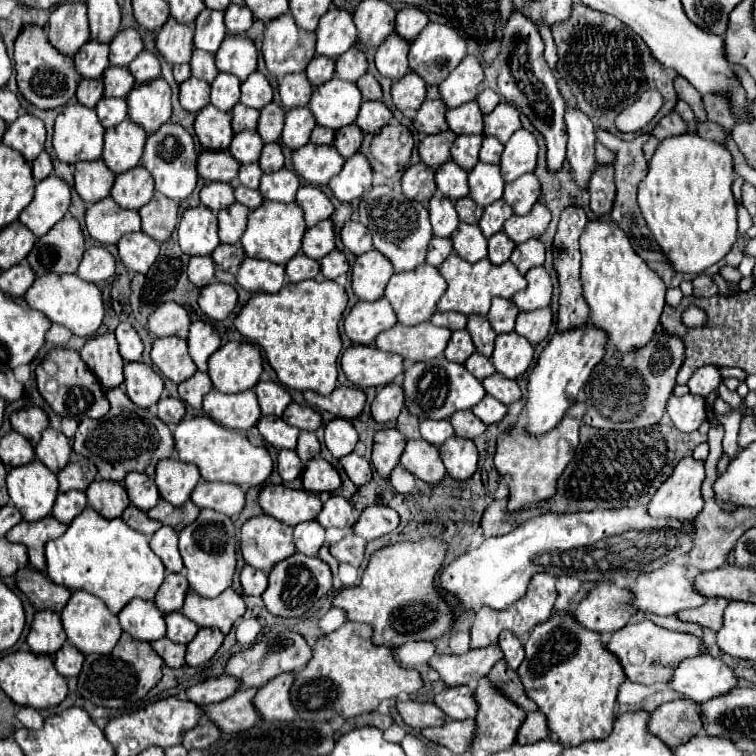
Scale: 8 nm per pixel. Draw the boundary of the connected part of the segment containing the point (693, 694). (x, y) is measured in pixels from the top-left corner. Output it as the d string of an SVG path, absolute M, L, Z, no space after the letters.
M699 655L679 663L669 687L683 693L687 699L703 703L711 697L731 693L737 687L737 675L721 659Z

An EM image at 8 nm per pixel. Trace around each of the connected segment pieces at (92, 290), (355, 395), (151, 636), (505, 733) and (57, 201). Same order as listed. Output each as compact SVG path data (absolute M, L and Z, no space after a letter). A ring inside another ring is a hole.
M51 273L51 275L39 277L31 285L31 289L27 289L25 301L31 307L35 307L41 313L45 313L51 323L63 325L73 335L79 335L79 337L91 337L99 329L99 325L103 321L101 291L97 289L97 285L87 283L87 281L79 279L77 275L61 275L59 277L57 273Z
M337 387L331 395L305 391L303 397L311 407L329 411L335 417L343 417L343 419L357 417L365 407L365 393L359 387Z
M131 601L119 613L119 623L125 633L139 641L157 641L165 635L165 615L153 605L153 601Z
M483 677L483 679L477 681L475 697L477 697L479 713L475 717L475 721L477 721L477 735L475 735L475 741L473 741L471 749L473 751L483 749L483 751L489 751L489 753L497 753L497 751L509 749L515 743L519 727L523 725L527 713L519 705L515 705L509 697L505 697L501 693L501 689L497 689L487 677Z
M55 175L39 181L35 187L33 201L25 207L19 221L35 233L35 237L43 237L55 223L63 219L67 207L71 203L69 185Z

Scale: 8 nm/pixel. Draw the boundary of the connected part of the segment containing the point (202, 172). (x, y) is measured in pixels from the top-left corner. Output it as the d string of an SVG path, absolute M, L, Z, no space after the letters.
M201 151L197 157L197 175L205 181L233 181L239 163L227 151Z

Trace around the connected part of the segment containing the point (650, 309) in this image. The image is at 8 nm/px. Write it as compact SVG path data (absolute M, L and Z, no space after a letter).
M591 219L587 221L583 233L581 233L581 281L583 281L583 293L591 307L591 323L607 331L607 347L613 347L621 353L631 351L635 347L643 347L651 333L659 327L659 315L665 305L665 283L663 279L649 269L649 265L631 249L629 237L625 231L611 219Z

